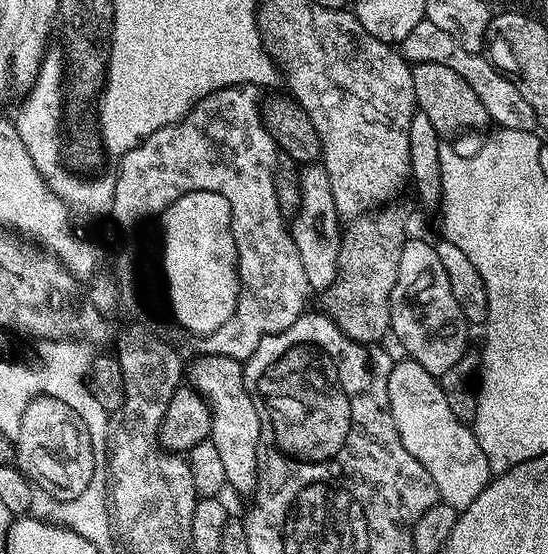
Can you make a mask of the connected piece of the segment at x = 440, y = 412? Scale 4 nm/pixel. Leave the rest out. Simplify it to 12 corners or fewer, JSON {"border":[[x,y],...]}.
{"border":[[391,365],[397,434],[439,491],[467,508],[493,473],[443,385]]}

